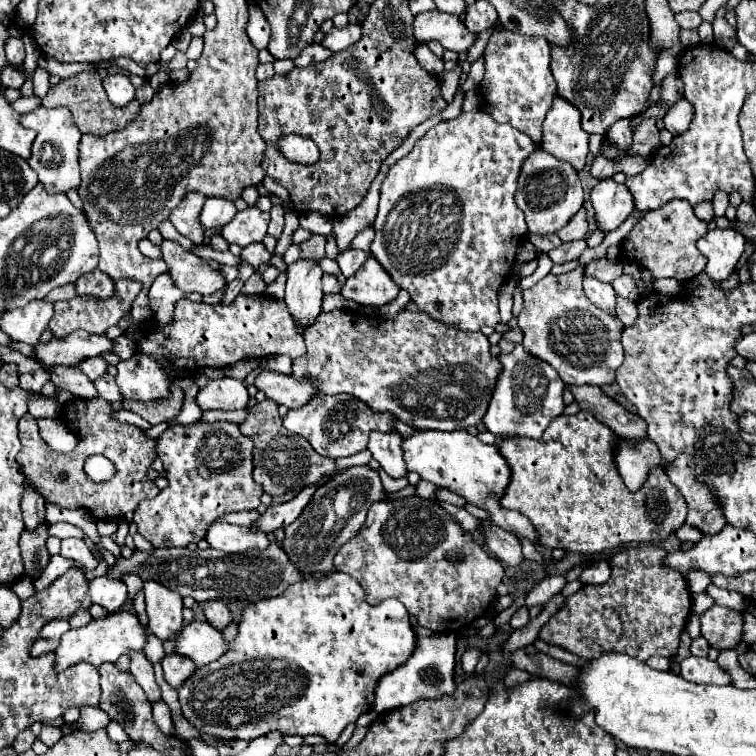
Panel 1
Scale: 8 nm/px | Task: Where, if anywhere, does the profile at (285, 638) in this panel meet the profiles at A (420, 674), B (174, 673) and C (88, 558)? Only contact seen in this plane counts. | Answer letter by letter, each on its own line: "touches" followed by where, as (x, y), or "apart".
A: touches (391, 670)
B: touches (187, 678)
C: apart

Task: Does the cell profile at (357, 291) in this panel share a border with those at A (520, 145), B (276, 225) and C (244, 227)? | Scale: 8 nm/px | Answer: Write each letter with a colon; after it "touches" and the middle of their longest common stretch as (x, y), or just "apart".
A: touches (385, 270)
B: apart
C: apart

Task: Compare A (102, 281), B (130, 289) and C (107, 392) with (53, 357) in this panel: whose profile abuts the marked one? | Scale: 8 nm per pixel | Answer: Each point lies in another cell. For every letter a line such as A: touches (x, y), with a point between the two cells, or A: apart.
A: apart
B: touches (77, 330)
C: apart

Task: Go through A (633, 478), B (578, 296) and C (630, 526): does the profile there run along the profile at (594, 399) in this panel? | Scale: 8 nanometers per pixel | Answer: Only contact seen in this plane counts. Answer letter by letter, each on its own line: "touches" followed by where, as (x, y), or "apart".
A: touches (632, 439)
B: touches (584, 385)
C: touches (601, 422)

